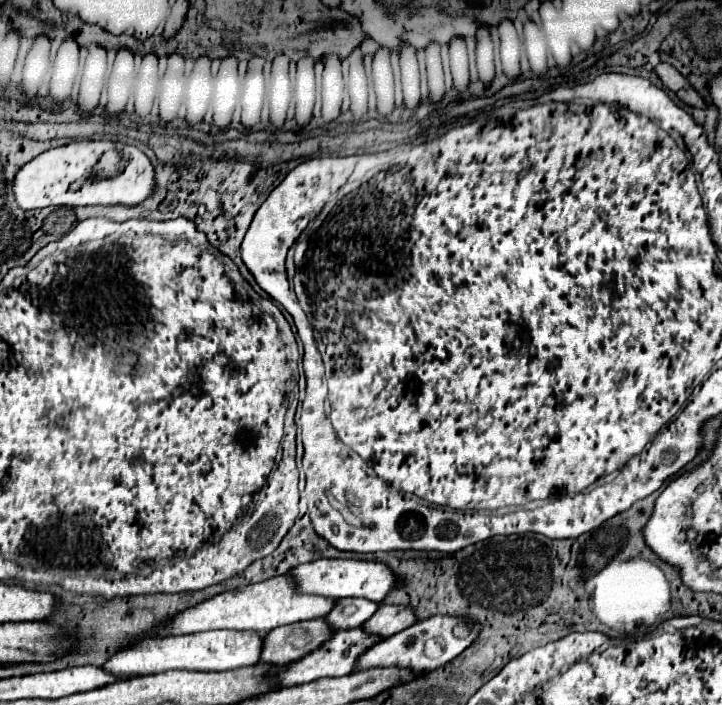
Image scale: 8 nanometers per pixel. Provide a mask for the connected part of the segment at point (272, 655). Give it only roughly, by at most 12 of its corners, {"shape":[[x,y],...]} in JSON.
{"shape":[[325,619],[267,633],[263,663],[295,663],[325,641]]}

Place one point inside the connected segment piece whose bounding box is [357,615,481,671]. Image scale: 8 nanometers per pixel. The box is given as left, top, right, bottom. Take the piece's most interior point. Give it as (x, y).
(424, 646)

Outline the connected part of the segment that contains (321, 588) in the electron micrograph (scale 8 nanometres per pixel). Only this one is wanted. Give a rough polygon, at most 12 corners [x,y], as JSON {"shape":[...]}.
{"shape":[[319,559],[291,571],[297,589],[383,603],[397,587],[385,563]]}

